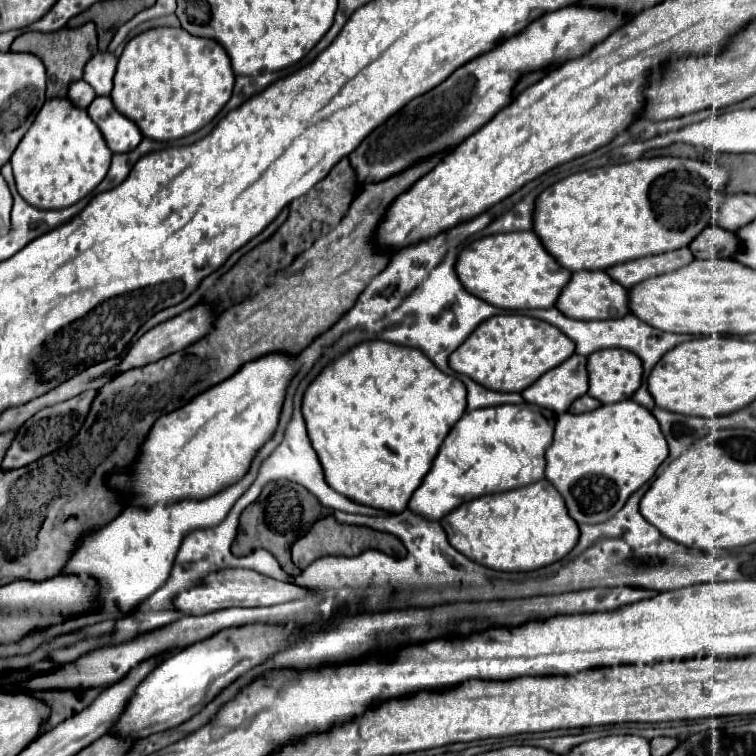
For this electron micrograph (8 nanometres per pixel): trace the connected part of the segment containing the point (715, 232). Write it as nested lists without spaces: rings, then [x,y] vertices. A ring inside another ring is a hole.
[[[710,225],[690,243],[690,249],[696,259],[714,259],[714,257],[730,259],[738,253],[738,247],[740,247],[740,241],[736,233],[724,231],[716,225]]]

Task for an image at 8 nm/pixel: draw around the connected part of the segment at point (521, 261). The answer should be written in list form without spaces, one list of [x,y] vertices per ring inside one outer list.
[[[534,231],[498,233],[476,239],[458,255],[456,273],[470,293],[494,307],[512,311],[554,307],[572,277],[572,271],[558,265],[556,259],[546,253]]]

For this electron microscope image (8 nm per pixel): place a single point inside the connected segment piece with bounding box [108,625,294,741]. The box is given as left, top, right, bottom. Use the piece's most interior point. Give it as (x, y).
(184, 683)

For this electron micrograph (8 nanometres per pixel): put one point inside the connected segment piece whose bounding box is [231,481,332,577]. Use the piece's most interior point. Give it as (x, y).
(285, 511)

